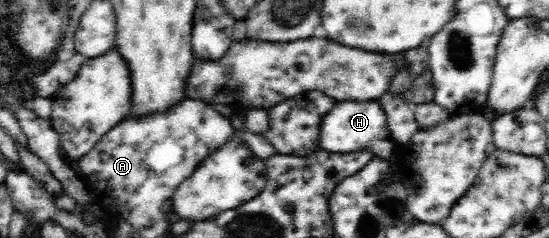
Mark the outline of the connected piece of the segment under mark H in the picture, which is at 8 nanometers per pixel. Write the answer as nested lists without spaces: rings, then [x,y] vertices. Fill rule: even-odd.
[[[337,100],[322,116],[320,133],[315,141],[315,149],[328,153],[350,153],[362,148],[374,150],[374,155],[388,159],[397,156],[399,144],[390,136],[390,129],[382,106],[377,101],[357,102],[356,100]]]

